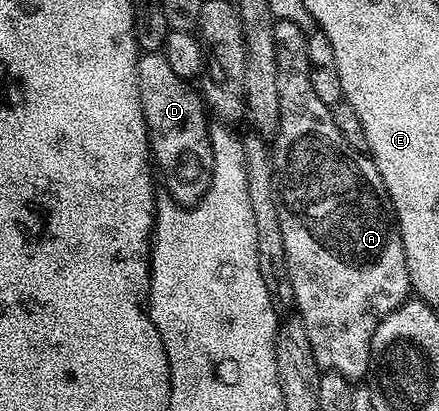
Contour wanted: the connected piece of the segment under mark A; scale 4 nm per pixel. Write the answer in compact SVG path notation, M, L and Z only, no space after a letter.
M276 19L273 42L277 46L277 90L281 94L281 122L278 132L273 137L273 187L277 202L277 218L281 218L281 239L285 241L285 262L289 270L289 282L293 282L297 316L303 321L309 345L312 346L313 358L316 359L320 369L336 372L347 380L359 382L371 371L371 339L380 320L385 319L393 310L397 310L404 300L408 299L411 283L409 282L409 270L405 266L405 246L401 242L399 225L395 223L391 201L387 199L383 179L374 160L370 155L356 154L348 148L341 130L337 130L333 122L333 114L329 105L321 102L317 94L313 94L307 38L308 33L303 32L301 26L288 20Z

